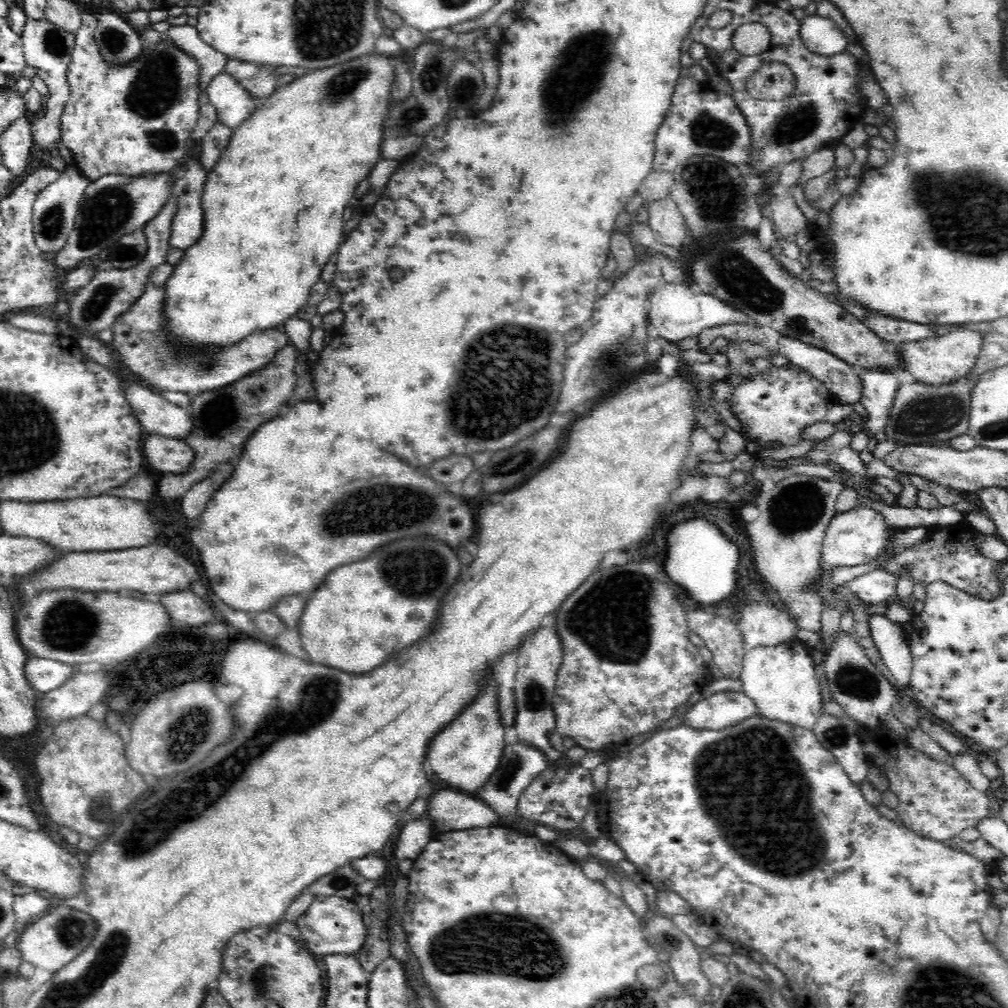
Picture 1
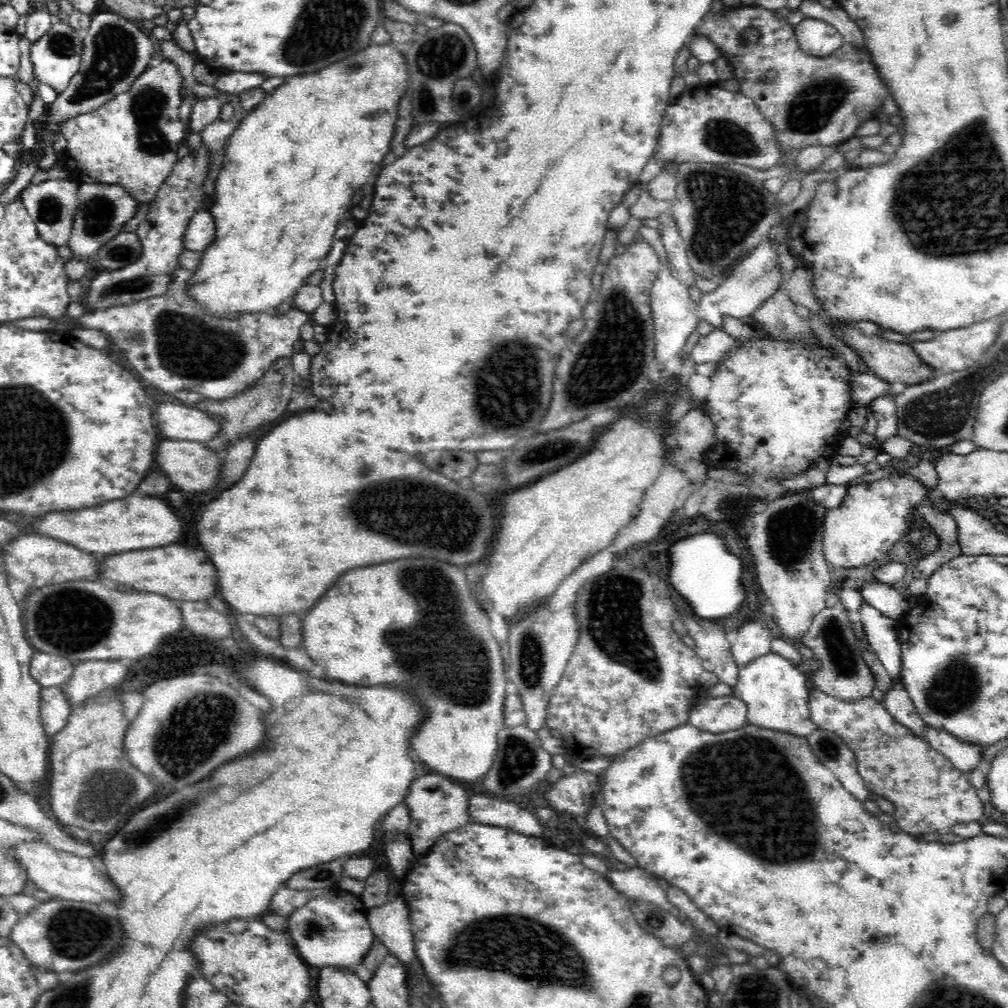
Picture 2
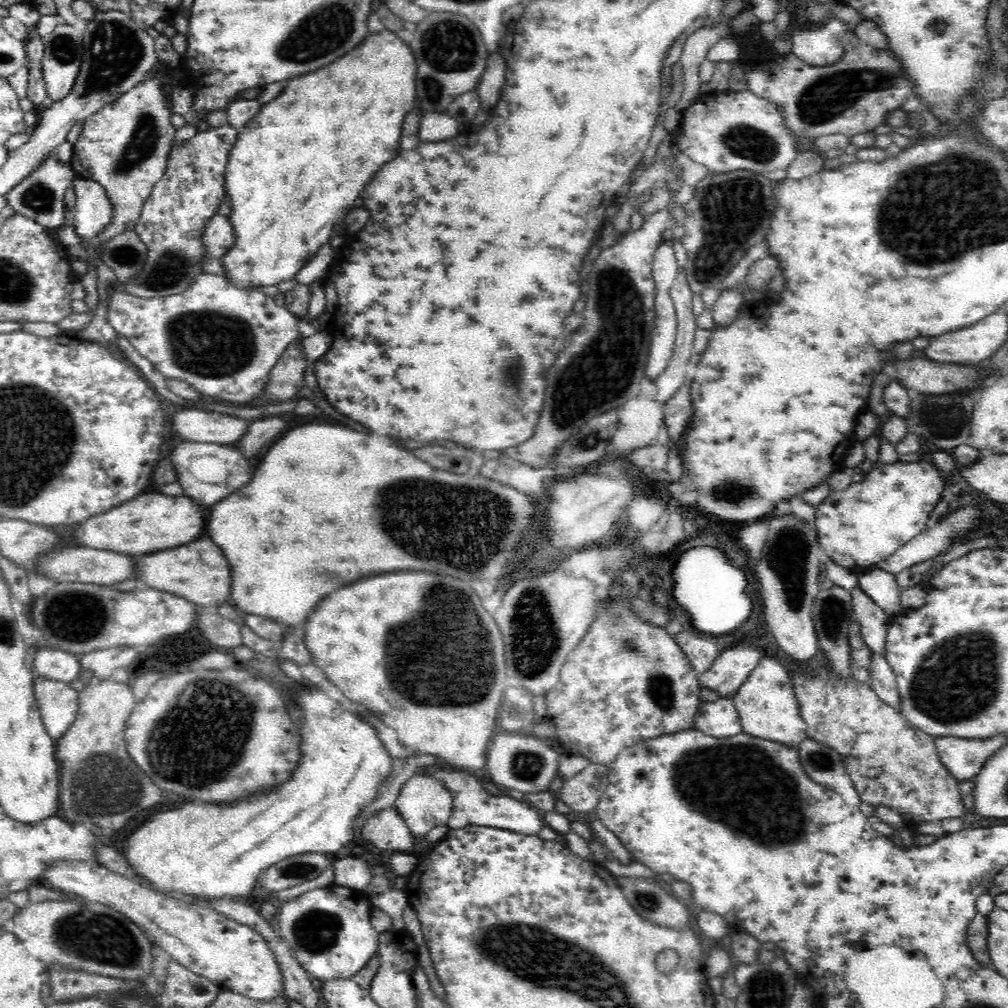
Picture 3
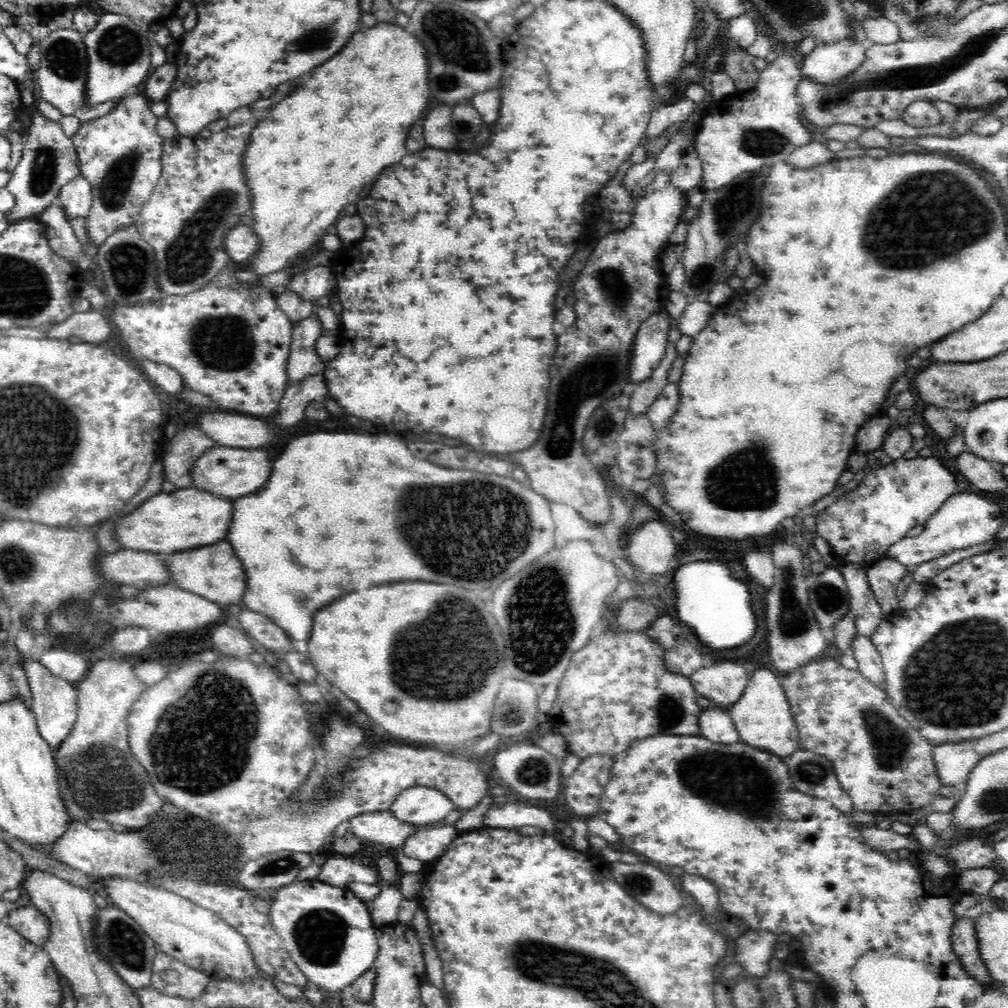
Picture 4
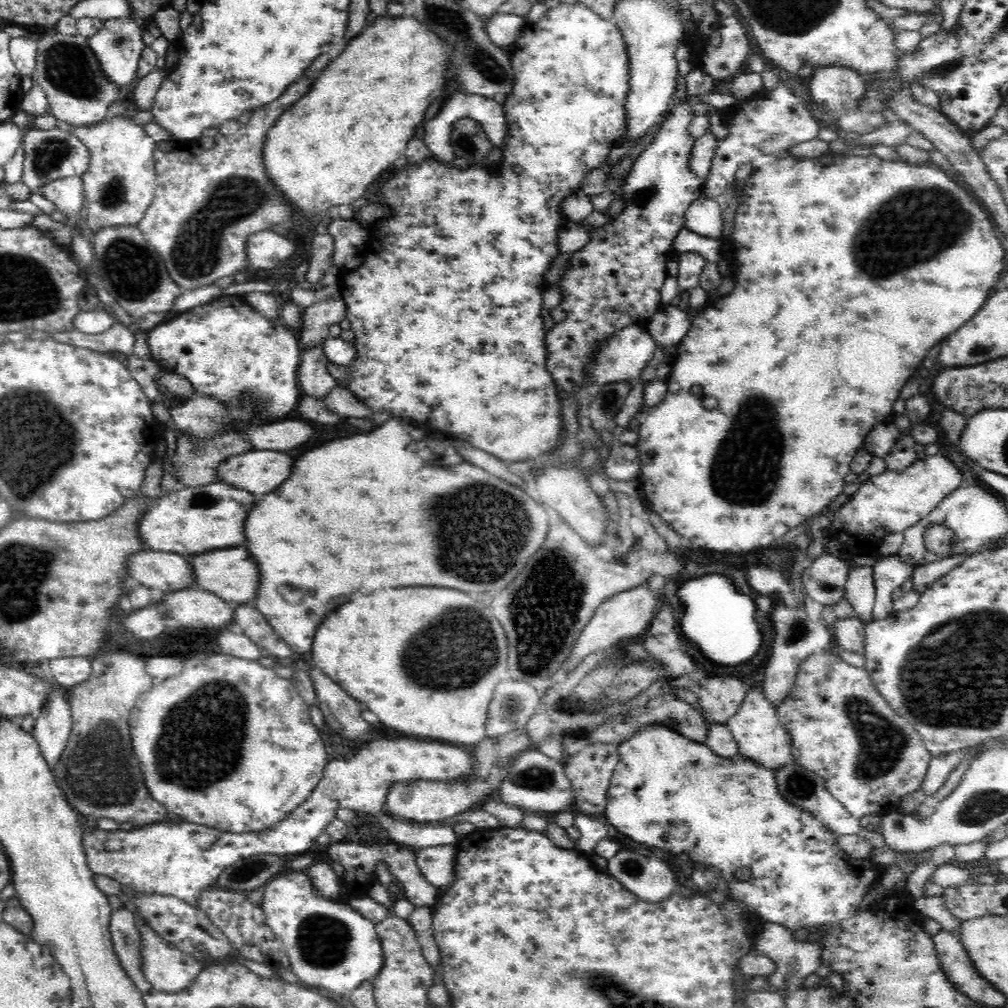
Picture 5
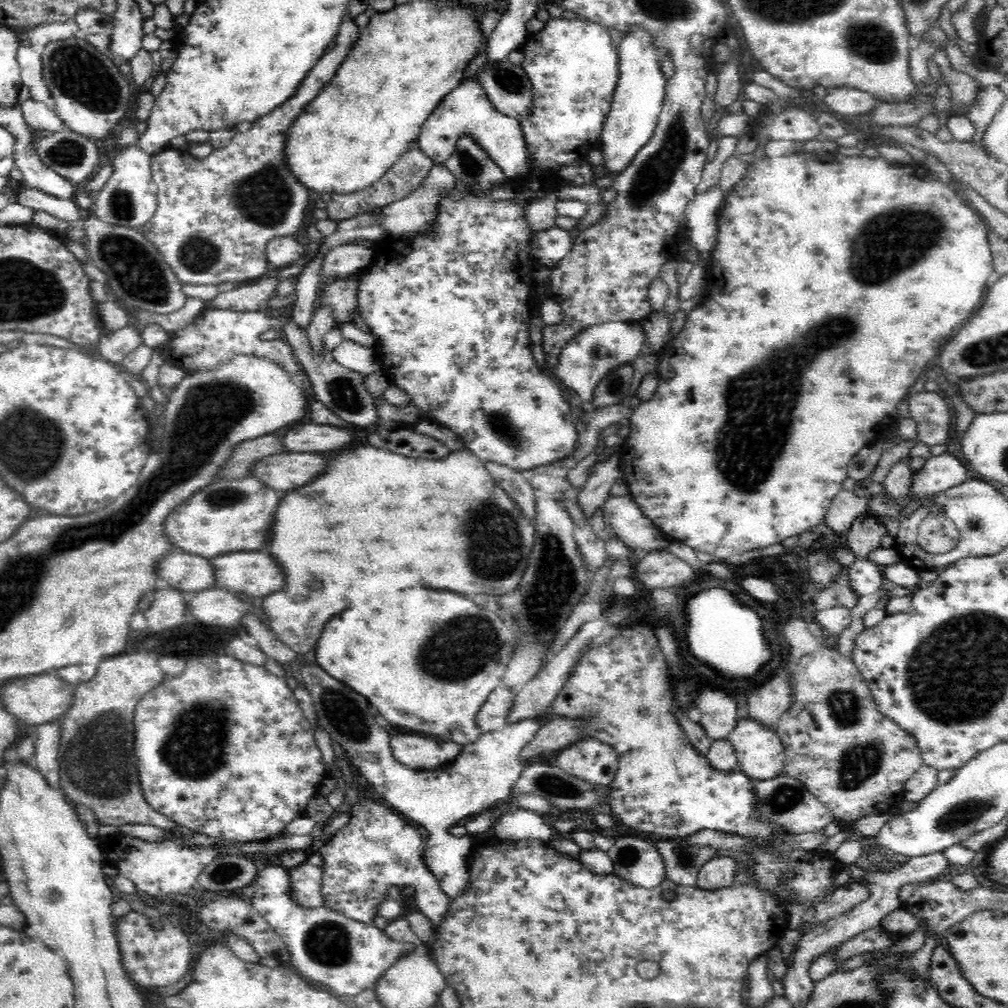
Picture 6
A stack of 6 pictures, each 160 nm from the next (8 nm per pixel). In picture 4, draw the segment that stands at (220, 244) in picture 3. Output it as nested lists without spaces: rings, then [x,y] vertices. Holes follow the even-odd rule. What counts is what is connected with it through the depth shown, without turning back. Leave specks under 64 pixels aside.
[[[242,224],[230,228],[223,244],[228,257],[236,263],[250,260],[254,256],[254,251],[260,246],[259,238],[254,234],[251,226]]]

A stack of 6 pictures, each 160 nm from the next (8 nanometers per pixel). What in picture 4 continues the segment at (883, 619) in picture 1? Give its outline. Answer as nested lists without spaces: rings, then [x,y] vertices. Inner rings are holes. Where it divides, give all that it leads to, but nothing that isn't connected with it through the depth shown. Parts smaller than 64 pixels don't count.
[[[853,562],[840,563],[838,568],[841,570],[843,585],[849,592],[849,612],[855,615],[857,634],[871,638],[884,614],[869,585],[866,569]]]

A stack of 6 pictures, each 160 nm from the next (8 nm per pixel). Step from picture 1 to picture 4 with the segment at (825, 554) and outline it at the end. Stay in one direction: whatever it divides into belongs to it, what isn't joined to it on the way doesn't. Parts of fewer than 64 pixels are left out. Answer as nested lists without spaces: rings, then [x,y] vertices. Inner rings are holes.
[[[935,457],[892,459],[886,466],[873,469],[854,490],[838,496],[830,506],[824,506],[815,517],[816,532],[830,544],[839,563],[853,562],[867,567],[871,562],[884,559],[890,546],[906,538],[910,529],[925,524],[944,502],[955,494],[954,488],[956,488],[954,474]]]

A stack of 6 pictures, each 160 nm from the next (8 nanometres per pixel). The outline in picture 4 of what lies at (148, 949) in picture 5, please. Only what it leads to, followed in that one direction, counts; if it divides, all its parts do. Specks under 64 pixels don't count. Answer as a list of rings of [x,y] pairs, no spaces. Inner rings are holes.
[[[157,951],[154,956],[151,986],[174,998],[198,998],[206,992],[209,976]]]

